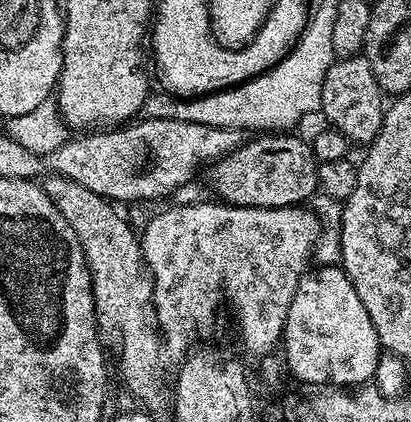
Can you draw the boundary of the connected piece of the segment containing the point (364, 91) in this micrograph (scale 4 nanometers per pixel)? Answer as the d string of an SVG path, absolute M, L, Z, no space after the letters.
M364 54L335 59L324 75L321 115L326 115L325 123L340 130L351 145L368 146L380 134L384 111L384 93L372 74L372 66Z

